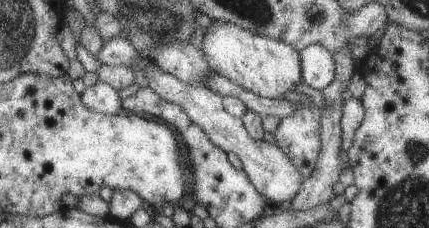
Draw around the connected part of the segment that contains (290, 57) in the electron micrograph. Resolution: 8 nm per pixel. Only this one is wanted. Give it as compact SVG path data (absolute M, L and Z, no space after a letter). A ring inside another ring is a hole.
M215 19L207 27L201 51L214 72L261 97L281 100L285 93L293 91L303 82L300 52L293 45L271 37L255 35L235 23Z

